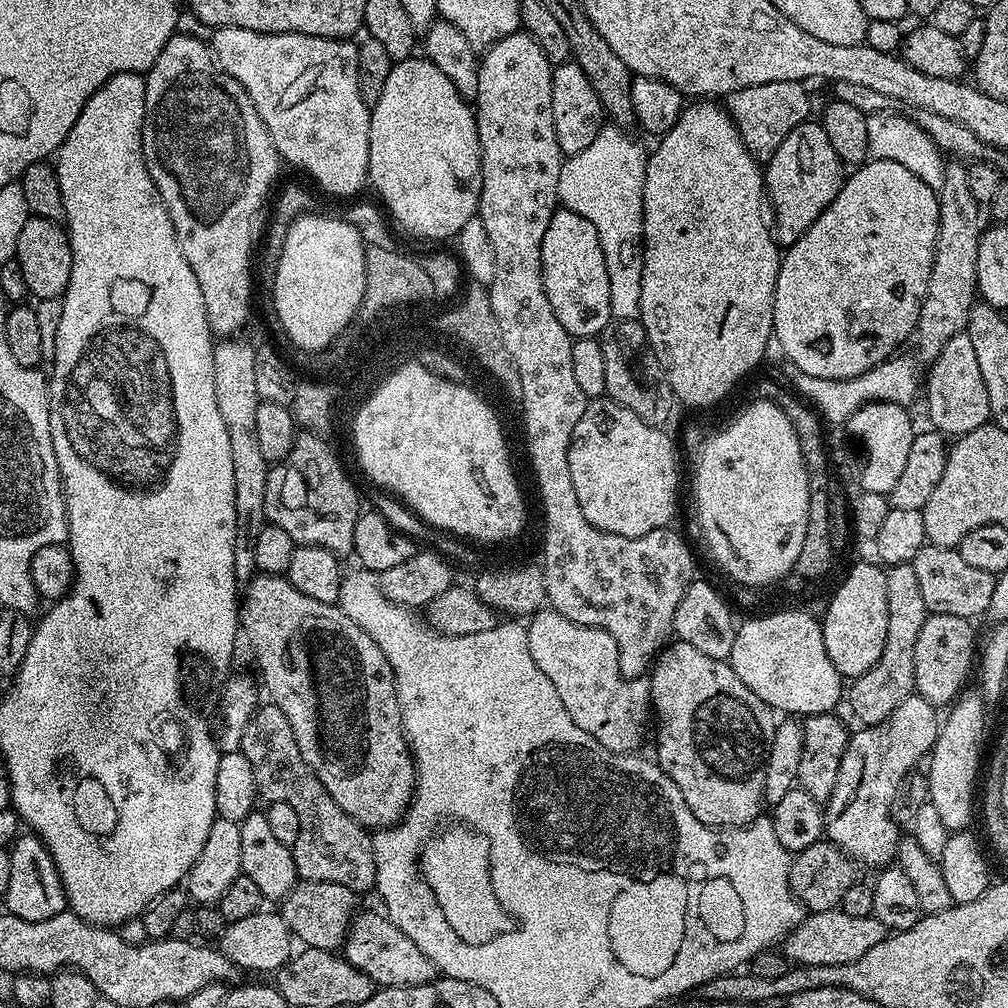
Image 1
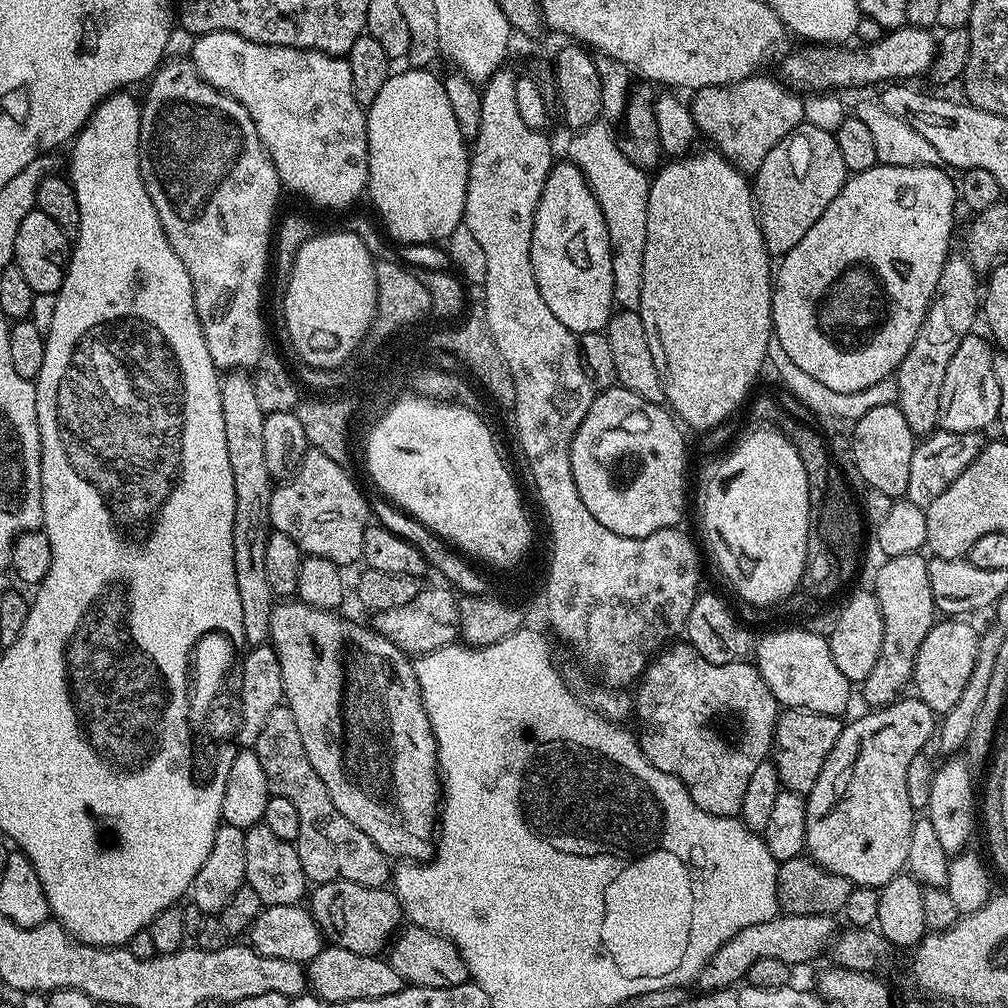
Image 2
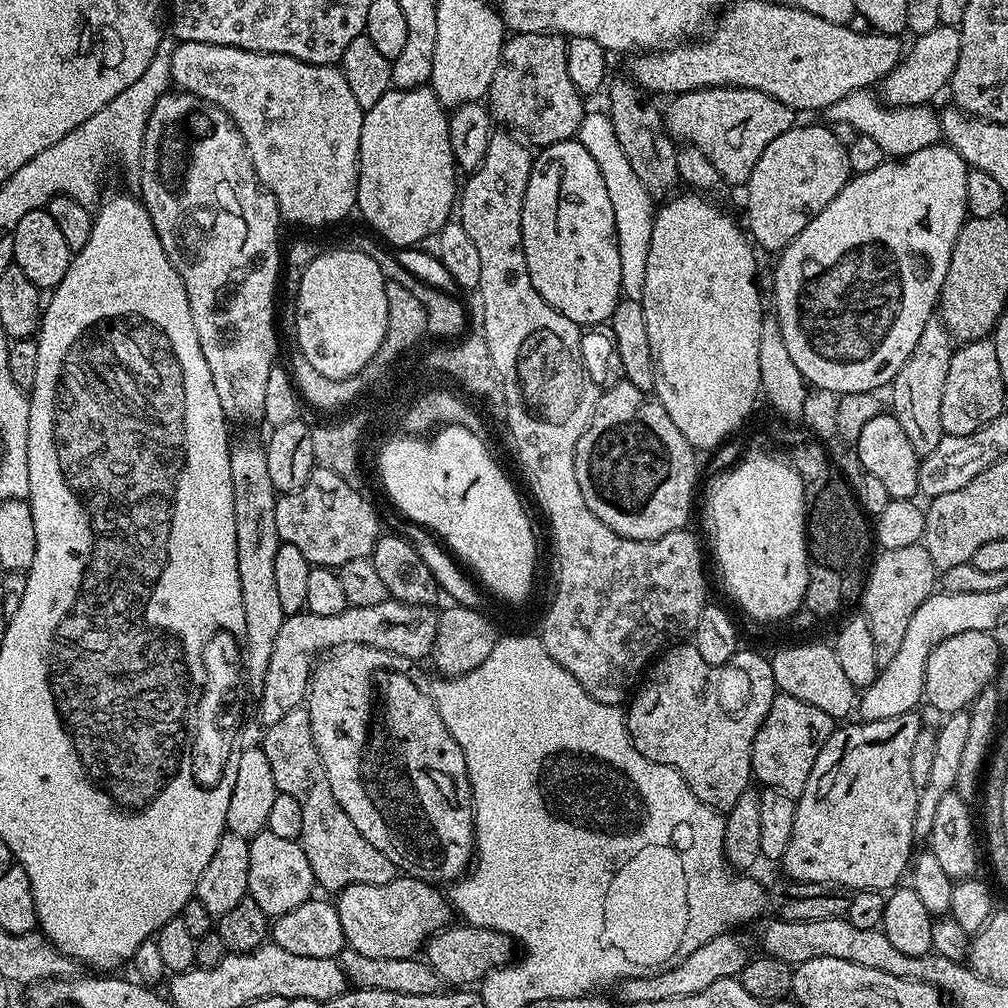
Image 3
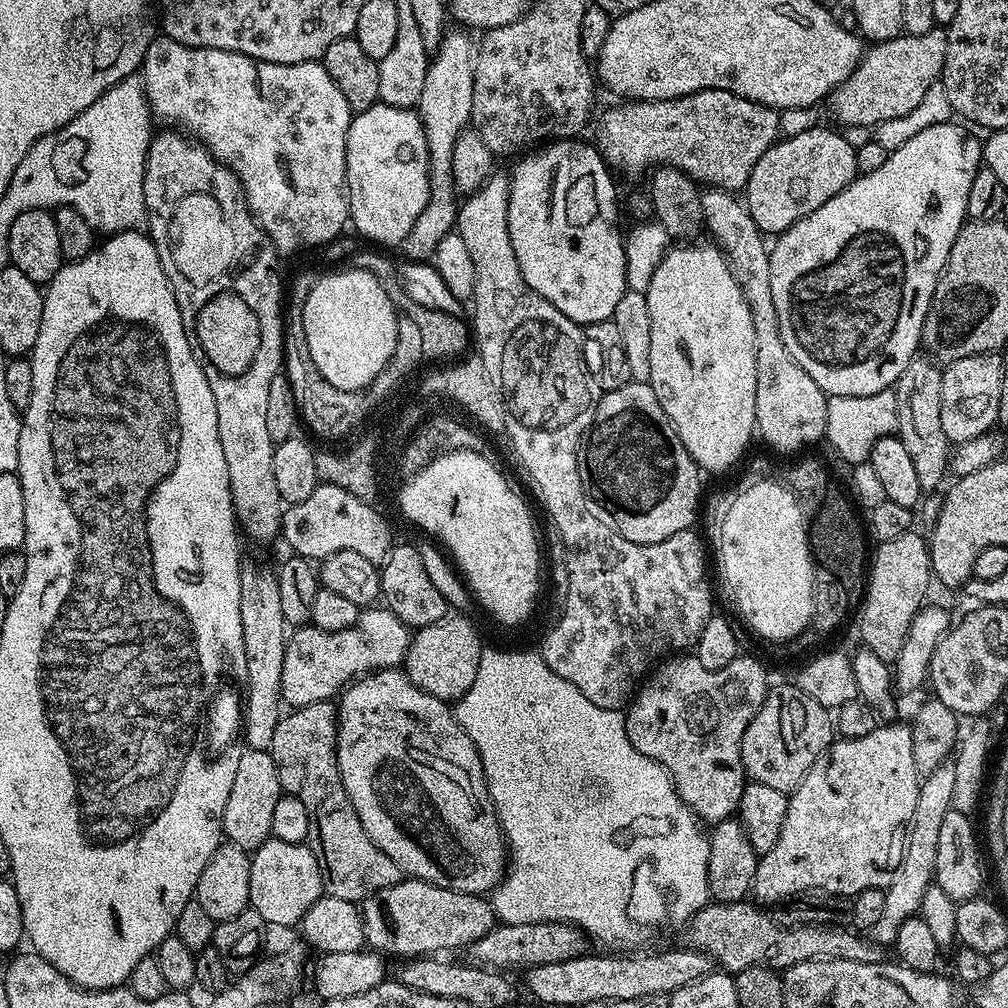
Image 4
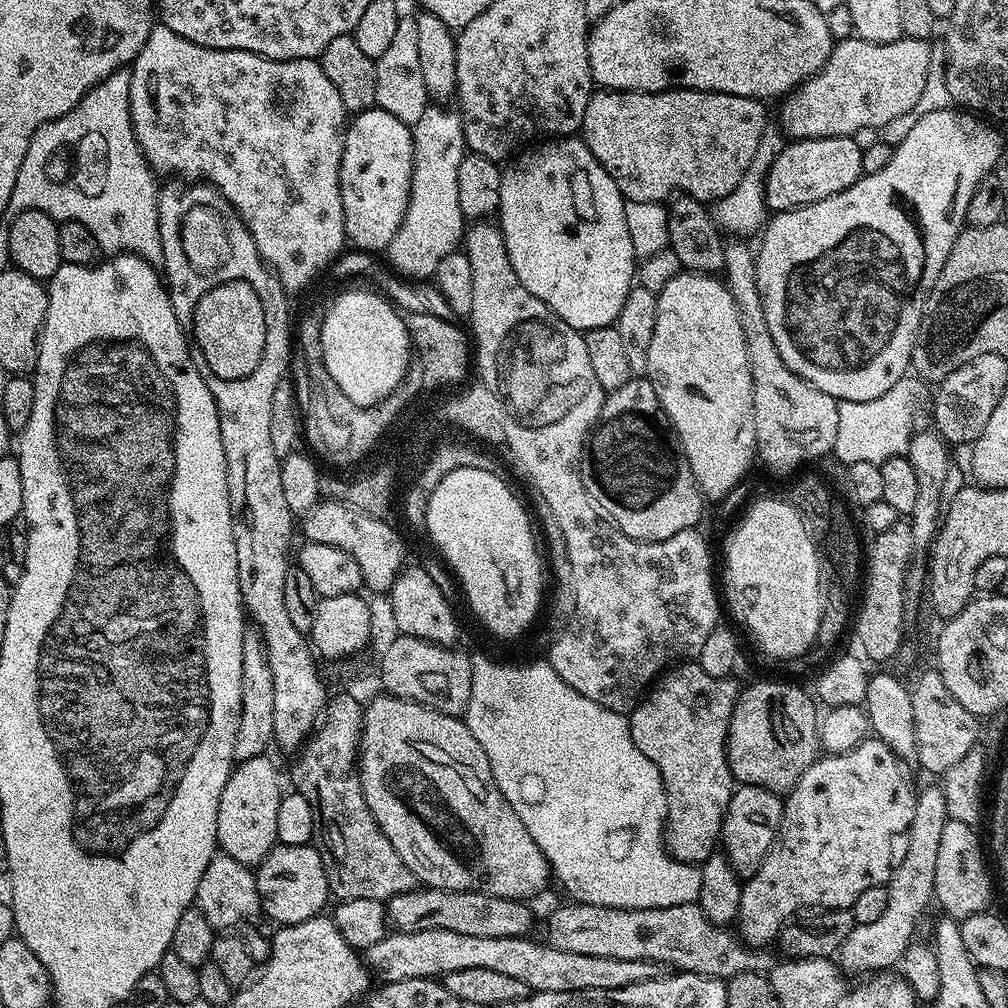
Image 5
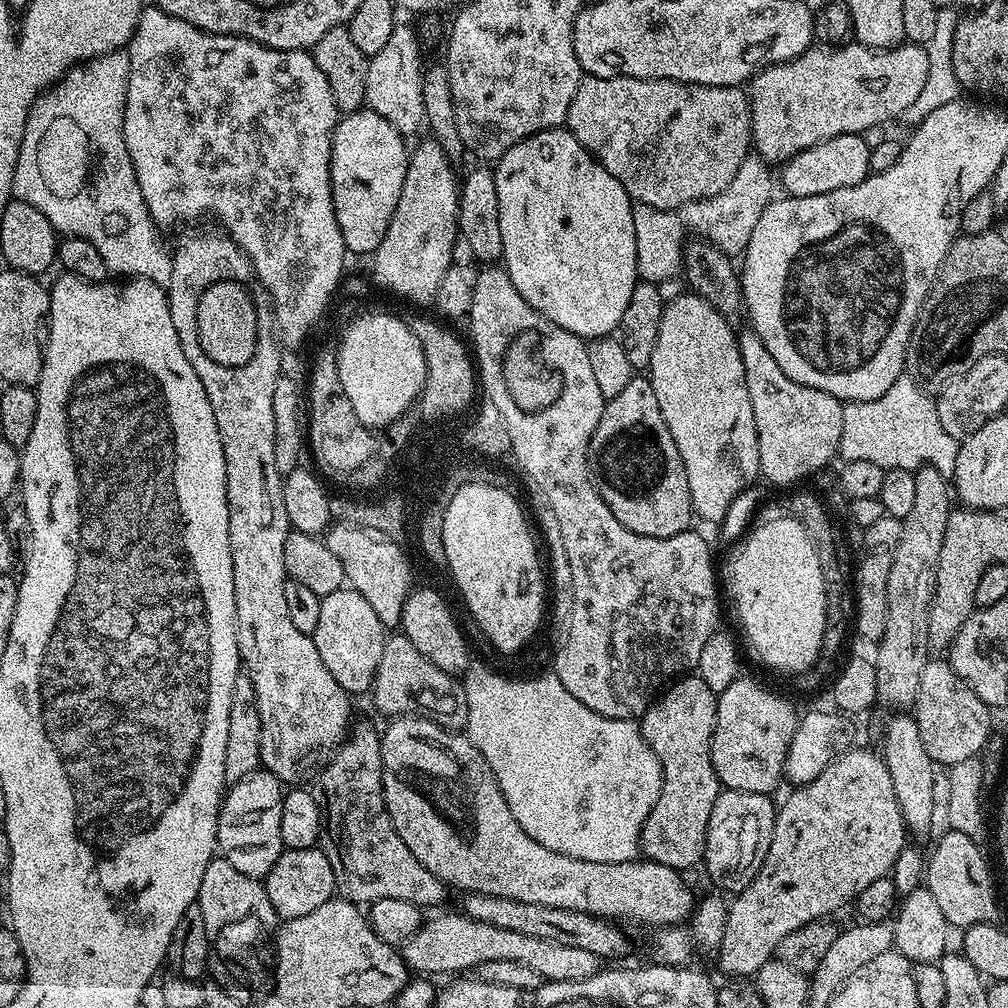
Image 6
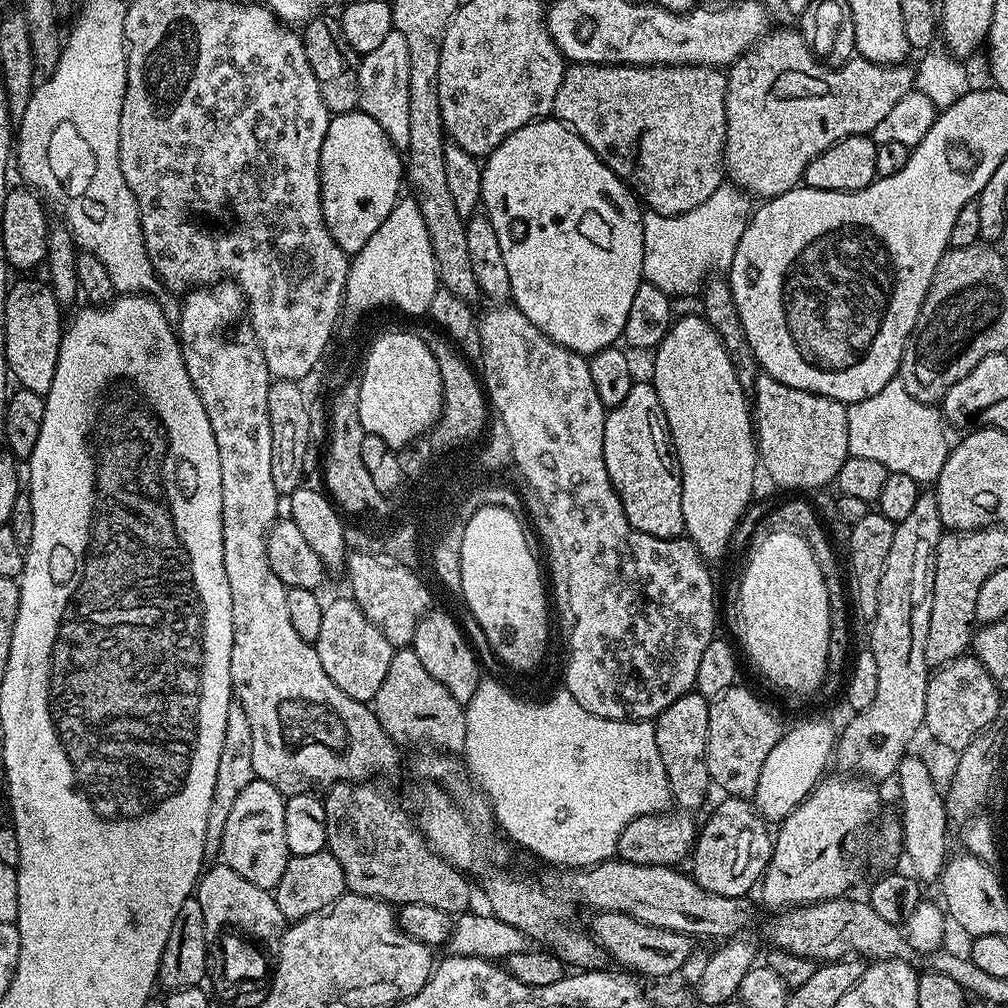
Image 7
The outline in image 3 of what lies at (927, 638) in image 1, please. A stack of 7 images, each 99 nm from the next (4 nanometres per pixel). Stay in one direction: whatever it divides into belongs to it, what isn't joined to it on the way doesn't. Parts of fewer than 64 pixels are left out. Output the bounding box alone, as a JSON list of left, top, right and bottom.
[924,630,1000,714]

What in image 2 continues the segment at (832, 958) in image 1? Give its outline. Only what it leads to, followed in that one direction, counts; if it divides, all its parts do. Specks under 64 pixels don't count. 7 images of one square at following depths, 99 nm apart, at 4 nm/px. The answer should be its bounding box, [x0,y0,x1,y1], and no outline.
[694,914,837,993]

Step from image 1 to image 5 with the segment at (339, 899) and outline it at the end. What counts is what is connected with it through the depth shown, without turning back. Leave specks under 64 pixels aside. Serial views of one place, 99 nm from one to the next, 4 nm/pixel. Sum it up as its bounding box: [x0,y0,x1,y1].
[386,887,532,938]

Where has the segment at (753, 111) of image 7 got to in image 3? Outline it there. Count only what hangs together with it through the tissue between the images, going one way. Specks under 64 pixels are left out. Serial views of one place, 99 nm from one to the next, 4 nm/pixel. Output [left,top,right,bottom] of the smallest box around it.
[878,24,960,108]

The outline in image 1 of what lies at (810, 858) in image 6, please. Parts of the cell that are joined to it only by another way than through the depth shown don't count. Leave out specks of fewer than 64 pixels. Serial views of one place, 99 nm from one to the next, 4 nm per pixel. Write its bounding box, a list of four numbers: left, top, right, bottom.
[824,694,942,870]

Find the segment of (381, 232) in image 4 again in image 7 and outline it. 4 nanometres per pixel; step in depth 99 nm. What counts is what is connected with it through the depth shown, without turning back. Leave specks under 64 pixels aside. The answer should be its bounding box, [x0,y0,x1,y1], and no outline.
[320,112,405,254]

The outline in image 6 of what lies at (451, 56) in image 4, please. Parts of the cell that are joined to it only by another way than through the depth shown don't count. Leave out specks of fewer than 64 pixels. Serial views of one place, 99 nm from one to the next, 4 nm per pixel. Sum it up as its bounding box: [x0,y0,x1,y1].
[371,138,458,305]

